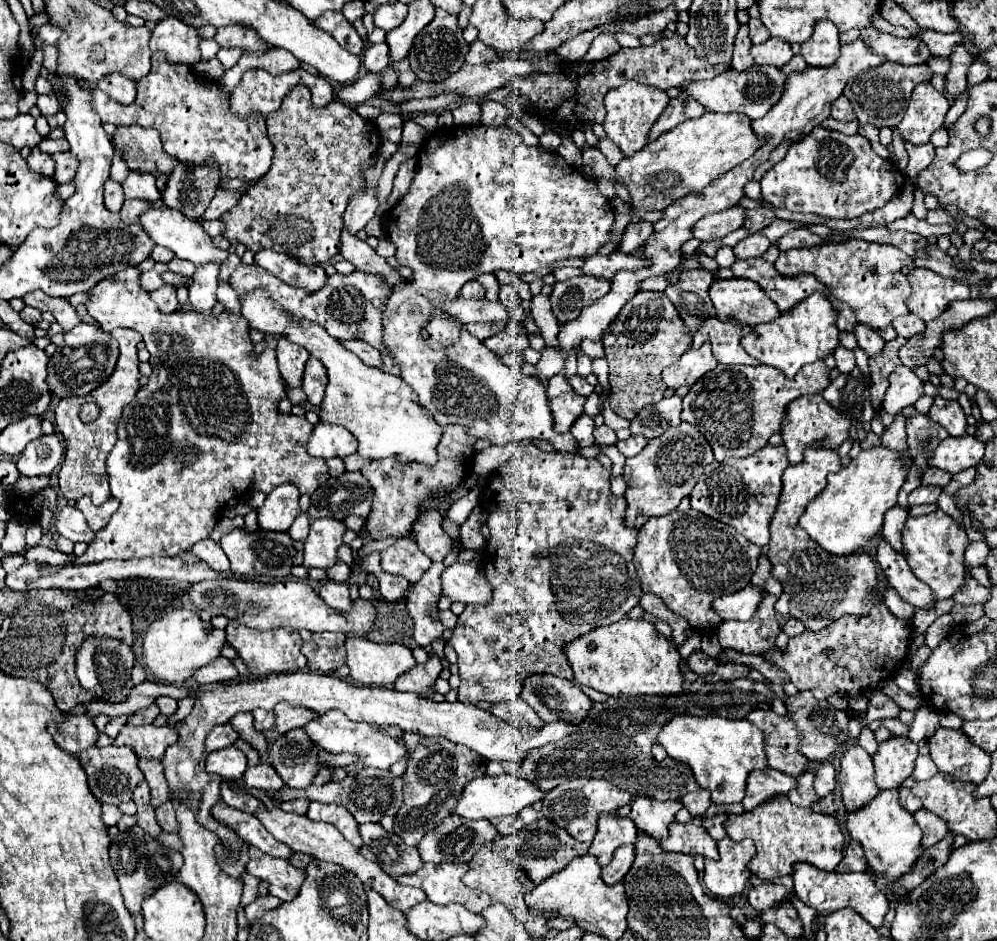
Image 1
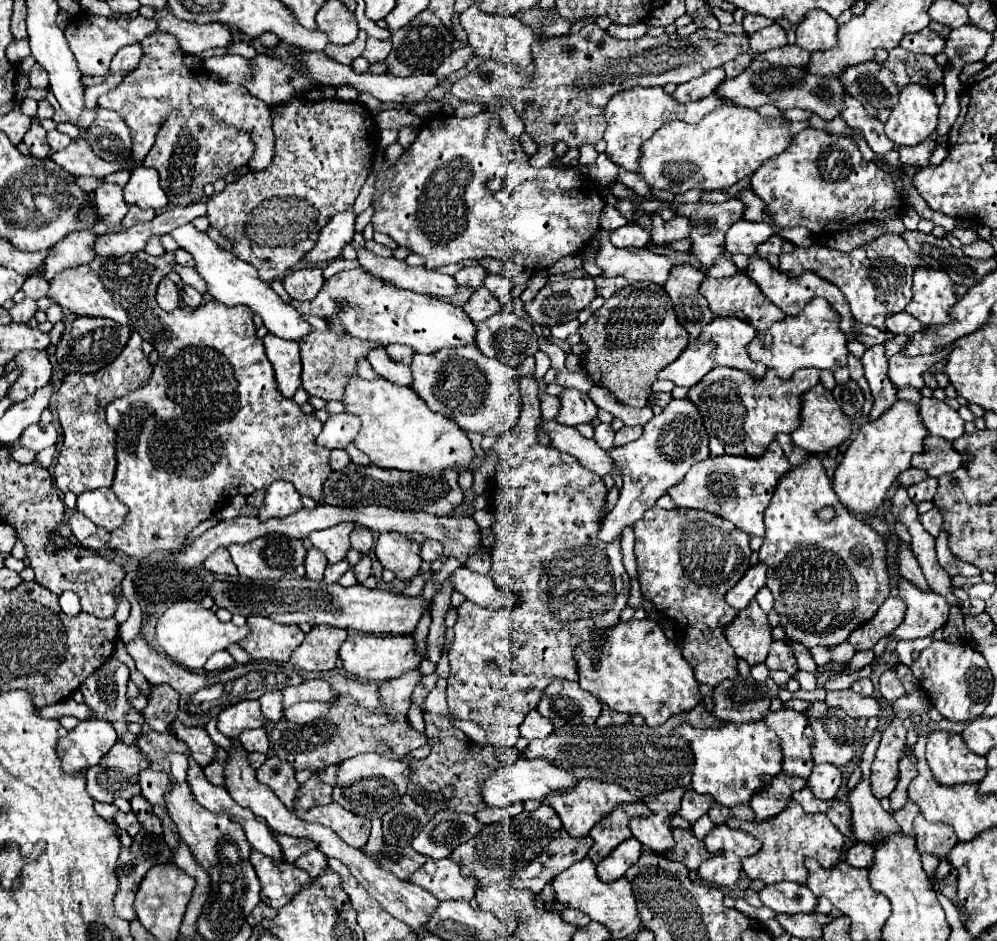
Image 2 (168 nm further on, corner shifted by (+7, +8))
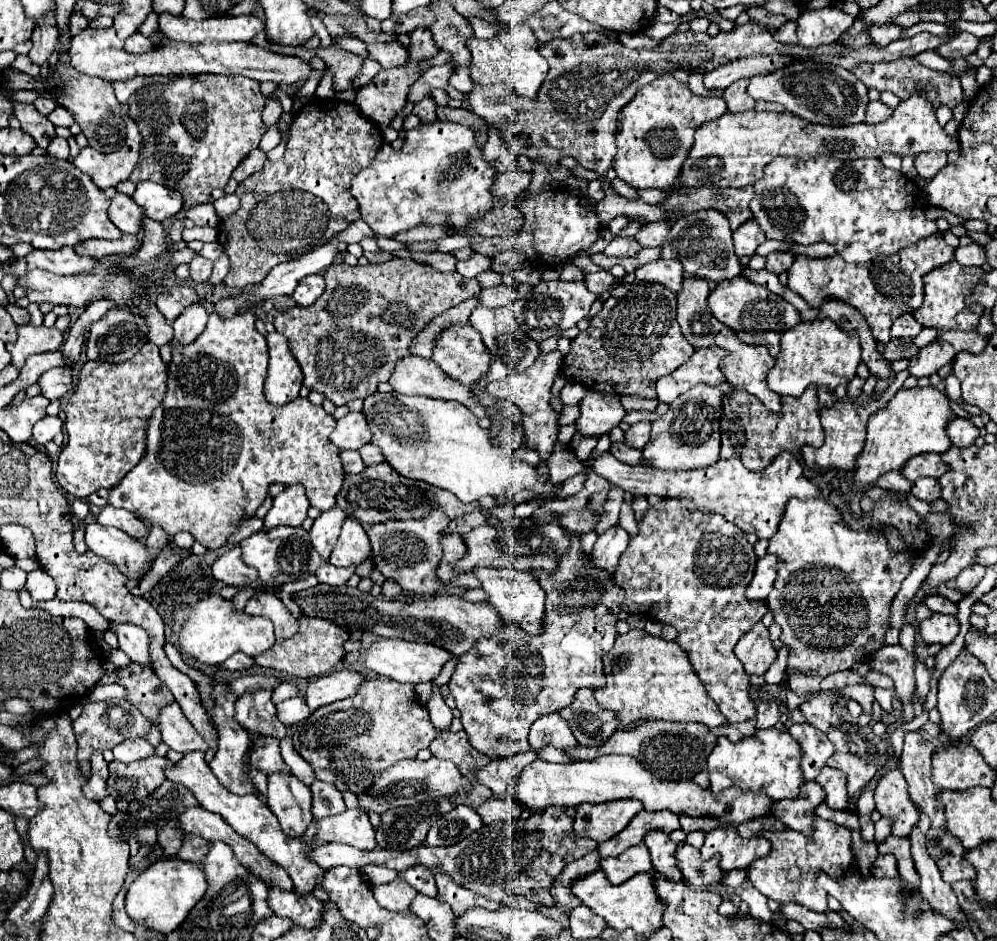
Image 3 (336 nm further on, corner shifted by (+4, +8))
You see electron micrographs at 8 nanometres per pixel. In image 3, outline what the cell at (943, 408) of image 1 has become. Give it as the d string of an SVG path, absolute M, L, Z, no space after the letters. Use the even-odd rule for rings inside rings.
M960 417L950 421L946 429L948 429L950 441L956 447L970 447L978 439L978 435L980 435L980 431L978 431L978 427L974 423L970 423L966 419L960 419Z

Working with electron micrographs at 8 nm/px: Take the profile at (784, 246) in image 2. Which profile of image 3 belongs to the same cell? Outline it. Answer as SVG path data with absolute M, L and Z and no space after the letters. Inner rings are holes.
M774 251L766 257L766 269L772 271L774 275L780 275L780 273L788 271L788 267L792 267L792 263L794 263L794 257L790 253Z

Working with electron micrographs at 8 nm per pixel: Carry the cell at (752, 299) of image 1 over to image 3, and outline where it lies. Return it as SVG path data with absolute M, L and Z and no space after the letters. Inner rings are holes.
M742 275L720 283L708 297L708 307L714 317L728 329L736 331L738 339L748 345L764 345L776 357L780 353L780 335L800 323L800 313L780 295L770 293L766 287L750 283Z

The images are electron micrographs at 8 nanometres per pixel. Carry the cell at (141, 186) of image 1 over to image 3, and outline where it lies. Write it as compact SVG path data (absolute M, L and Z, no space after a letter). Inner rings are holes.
M142 181L132 199L144 207L146 217L160 223L174 219L184 209L180 191L170 191L168 187L154 181Z

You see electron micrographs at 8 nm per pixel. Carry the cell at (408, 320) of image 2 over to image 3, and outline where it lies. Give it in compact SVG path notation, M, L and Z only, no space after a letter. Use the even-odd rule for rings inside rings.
M472 325L450 327L438 339L432 361L438 363L452 379L470 385L486 377L492 355L484 347L480 333Z

